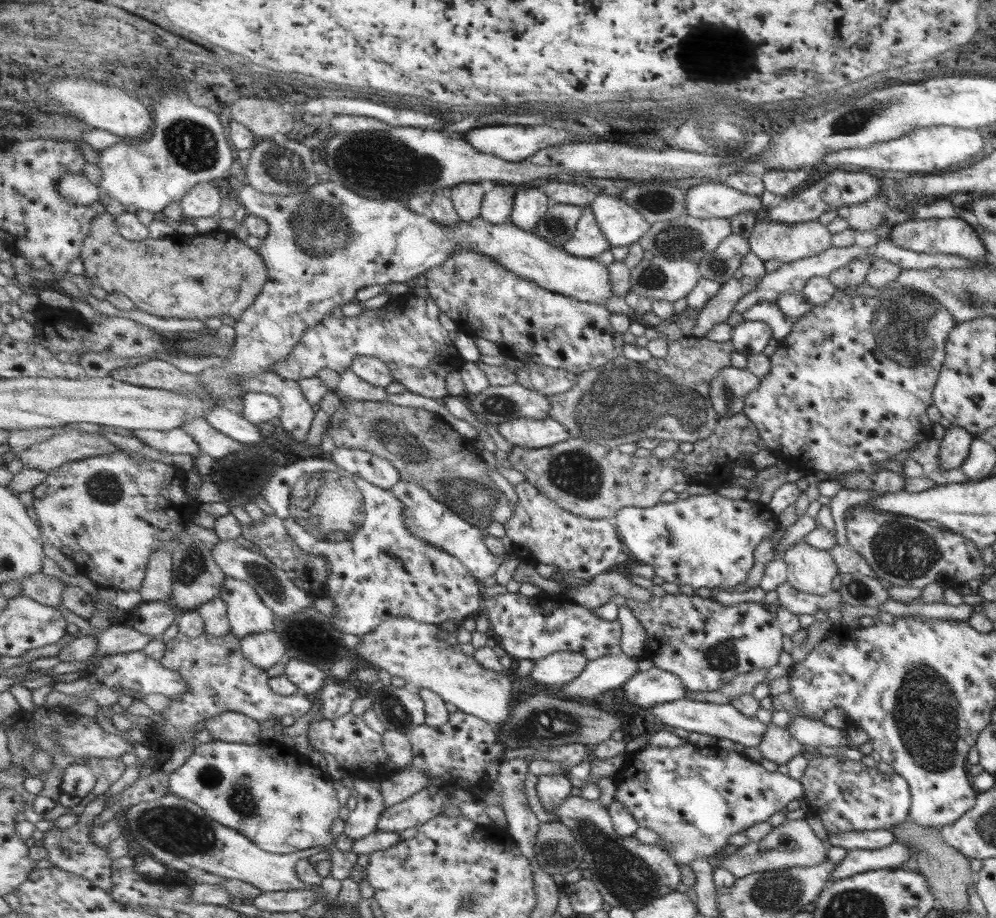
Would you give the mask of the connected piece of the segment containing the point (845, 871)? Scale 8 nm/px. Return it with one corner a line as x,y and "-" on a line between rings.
898,841
891,846
877,850
852,849
847,851
846,856
830,873
830,883
842,880
842,878
850,878
854,874
868,872
868,870
903,868
913,858
911,848

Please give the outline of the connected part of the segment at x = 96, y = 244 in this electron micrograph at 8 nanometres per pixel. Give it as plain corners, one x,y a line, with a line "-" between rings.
110,212
98,214
81,255
87,275
110,293
130,296
145,312
206,320
222,314
239,320
263,294
269,271
262,255
235,235
215,230
210,234
177,235
169,238
127,240
119,230
118,218

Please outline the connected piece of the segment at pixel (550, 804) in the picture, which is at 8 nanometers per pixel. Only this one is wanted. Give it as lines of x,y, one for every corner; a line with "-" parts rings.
546,774
539,776
537,791
541,802
550,813
557,812
558,807
572,794
572,782
565,774

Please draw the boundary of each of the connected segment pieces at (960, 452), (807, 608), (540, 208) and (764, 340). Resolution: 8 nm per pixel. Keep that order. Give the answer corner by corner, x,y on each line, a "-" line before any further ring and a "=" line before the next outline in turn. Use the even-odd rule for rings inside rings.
952,424
945,430
944,437
941,439
940,453
938,454
938,466
944,470
958,468
968,456
969,448
974,436
=
788,582
782,583
776,588
778,593
778,602
785,606
790,612
794,614
816,614
820,610
830,610
830,608
838,608
840,604
844,604
844,599
840,597
838,591
830,591
830,593
822,596
815,594
808,594
802,592
794,586
790,586
=
530,187
524,192
518,192
515,194
513,223
528,232
536,232
552,203
550,195
540,187
=
740,320
732,327
731,340
735,350
744,356
762,353
771,338
771,328
758,320

